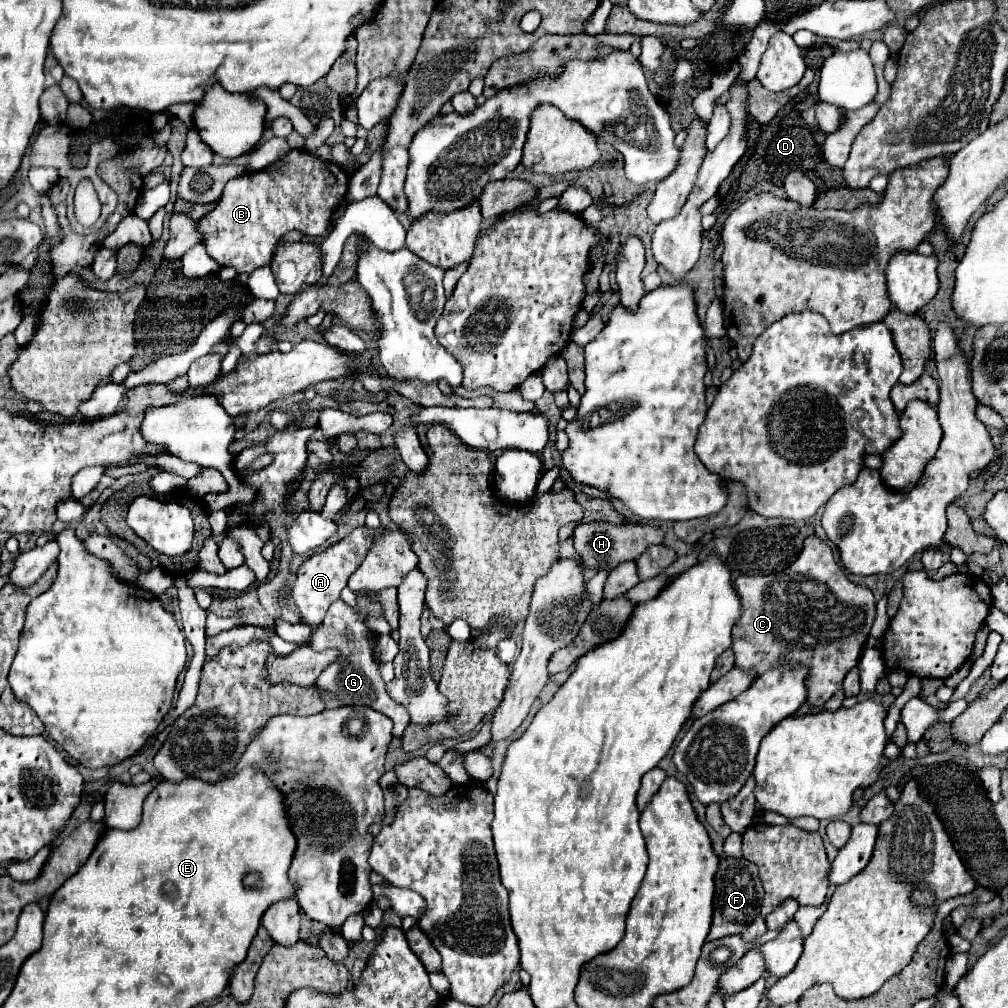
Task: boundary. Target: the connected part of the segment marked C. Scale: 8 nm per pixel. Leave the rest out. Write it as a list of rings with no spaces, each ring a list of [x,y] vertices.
[[[809,536],[803,542],[799,558],[781,574],[757,574],[757,576],[739,576],[733,582],[741,598],[741,618],[733,626],[733,652],[735,664],[745,670],[755,670],[763,674],[779,662],[805,664],[811,668],[809,674],[809,700],[811,706],[823,706],[841,686],[845,674],[857,666],[863,652],[863,644],[869,636],[869,630],[875,620],[875,598],[867,586],[857,586],[849,582],[843,570],[837,566],[831,548],[817,536]]]

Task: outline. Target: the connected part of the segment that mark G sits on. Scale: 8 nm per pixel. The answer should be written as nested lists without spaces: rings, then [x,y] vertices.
[[[333,602],[327,610],[323,626],[313,636],[311,648],[315,650],[341,648],[341,656],[319,676],[317,686],[325,688],[325,692],[329,692],[329,696],[337,698],[341,704],[361,704],[361,706],[365,704],[377,712],[383,712],[393,720],[393,734],[401,738],[405,728],[409,726],[409,712],[405,712],[405,708],[401,708],[395,700],[391,700],[385,690],[385,682],[381,680],[377,660],[373,658],[371,640],[369,640],[371,634],[373,632],[367,628],[363,616],[357,610],[349,608],[345,602]]]

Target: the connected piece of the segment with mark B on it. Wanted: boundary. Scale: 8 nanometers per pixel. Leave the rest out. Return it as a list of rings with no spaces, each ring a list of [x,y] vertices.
[[[291,150],[291,154],[285,160],[279,160],[269,168],[261,172],[249,172],[231,180],[225,186],[217,208],[199,220],[199,228],[201,232],[205,232],[203,242],[207,246],[209,256],[221,266],[233,266],[237,274],[243,274],[243,272],[251,274],[255,268],[269,266],[273,260],[275,246],[285,232],[299,230],[301,234],[309,234],[309,236],[325,234],[325,230],[331,226],[333,212],[345,198],[347,182],[349,182],[349,176],[341,166],[321,164],[305,150]]]

